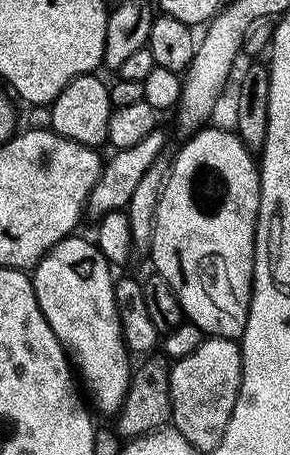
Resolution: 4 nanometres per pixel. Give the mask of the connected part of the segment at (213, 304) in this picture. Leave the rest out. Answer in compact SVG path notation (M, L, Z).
M206 126L201 131L192 133L186 139L189 141L178 150L177 157L172 157L171 167L166 175L165 185L161 188L161 197L157 203L151 257L153 256L153 264L157 267L154 268L156 275L167 278L171 290L175 290L184 319L188 323L199 326L202 333L208 334L210 337L221 336L225 340L240 341L249 326L249 303L253 297L253 247L257 233L257 211L261 205L261 173L254 153L241 141L236 131L224 132L221 128L213 127Z

